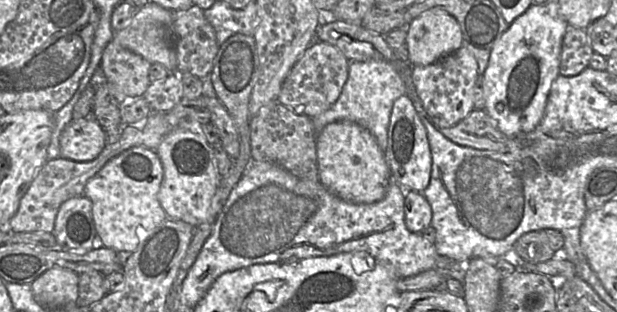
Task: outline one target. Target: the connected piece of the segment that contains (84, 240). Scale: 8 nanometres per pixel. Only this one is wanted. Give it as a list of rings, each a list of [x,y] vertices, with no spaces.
[[[82,195],[62,203],[56,216],[53,234],[58,250],[75,253],[91,250],[96,229],[90,199]]]

